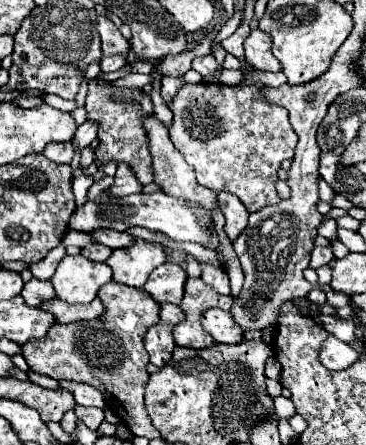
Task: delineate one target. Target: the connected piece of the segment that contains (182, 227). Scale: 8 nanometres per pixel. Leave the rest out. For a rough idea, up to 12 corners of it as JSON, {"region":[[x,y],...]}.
{"region":[[163,191],[77,207],[77,231],[141,225],[175,241],[209,243],[195,207]]}

